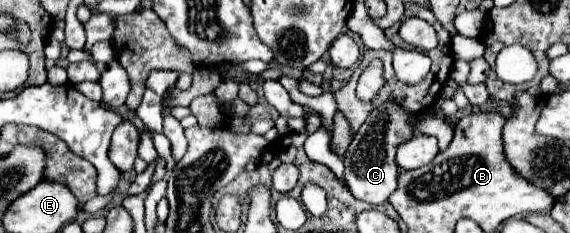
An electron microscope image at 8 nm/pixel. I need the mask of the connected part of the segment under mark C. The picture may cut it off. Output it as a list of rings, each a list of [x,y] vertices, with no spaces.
[[[385,103],[371,111],[371,115],[363,123],[363,127],[357,131],[357,135],[349,143],[349,149],[343,155],[347,187],[359,201],[367,201],[371,205],[381,205],[397,189],[397,177],[399,177],[399,173],[397,173],[399,167],[395,163],[397,145],[413,139],[415,125],[421,119],[423,119],[423,115],[403,113],[403,109],[399,109],[399,105],[395,105],[395,103]]]

